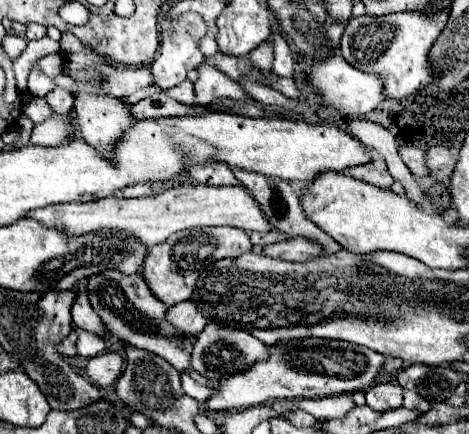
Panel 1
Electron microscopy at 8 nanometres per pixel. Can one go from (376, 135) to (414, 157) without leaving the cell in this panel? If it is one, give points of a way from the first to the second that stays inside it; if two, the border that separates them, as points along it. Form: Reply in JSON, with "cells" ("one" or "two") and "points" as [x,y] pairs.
{"cells":"two","points":[[400,144],[399,153],[402,157],[402,160],[404,161],[404,164],[406,164],[406,166],[410,169],[410,172],[420,181]]}

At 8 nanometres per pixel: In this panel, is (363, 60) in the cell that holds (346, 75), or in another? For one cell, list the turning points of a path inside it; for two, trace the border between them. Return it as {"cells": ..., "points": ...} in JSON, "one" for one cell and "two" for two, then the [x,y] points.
{"cells":"two","points":[[338,51],[358,70],[373,73],[373,75],[380,75],[381,79],[384,79],[384,94],[387,99]]}

